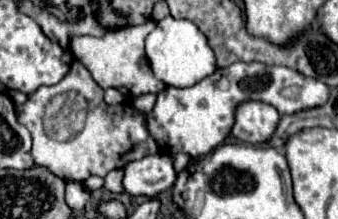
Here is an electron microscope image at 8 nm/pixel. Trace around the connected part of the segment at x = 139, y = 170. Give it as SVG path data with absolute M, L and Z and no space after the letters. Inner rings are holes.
M155 153L127 163L123 185L129 195L157 197L159 193L171 189L175 185L175 179L177 171L173 167L173 155Z

